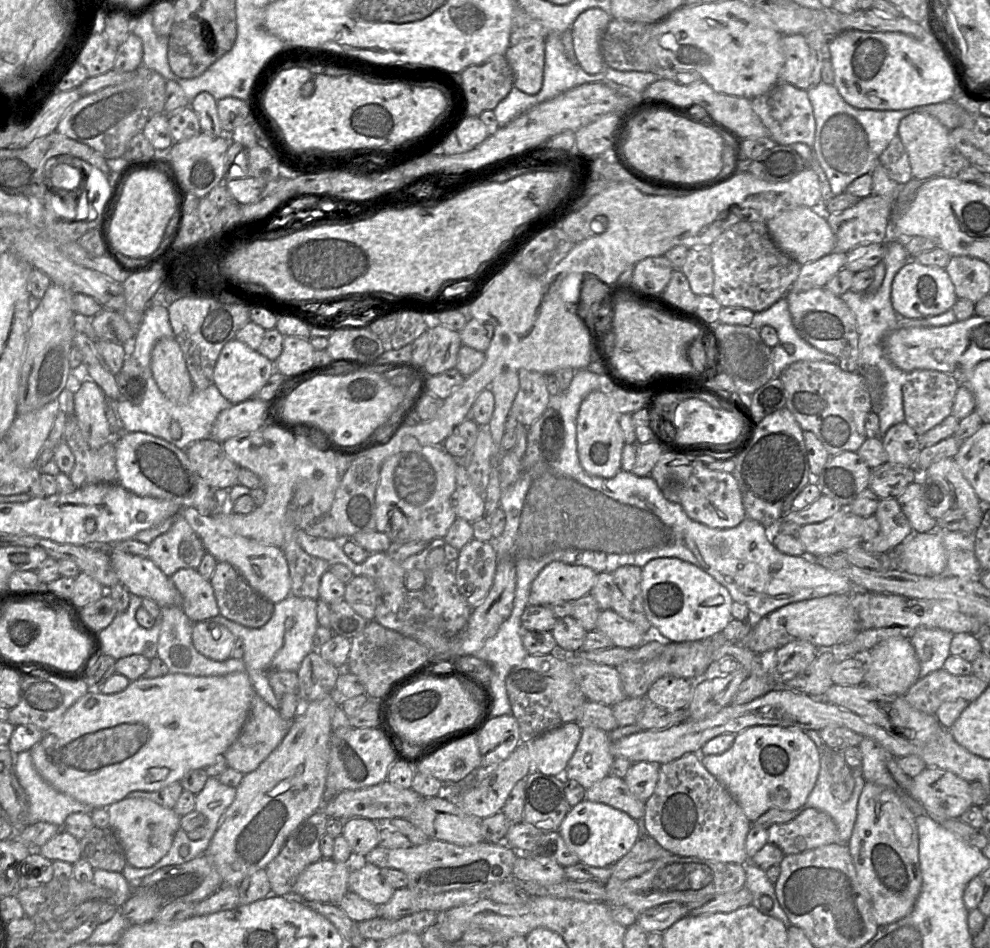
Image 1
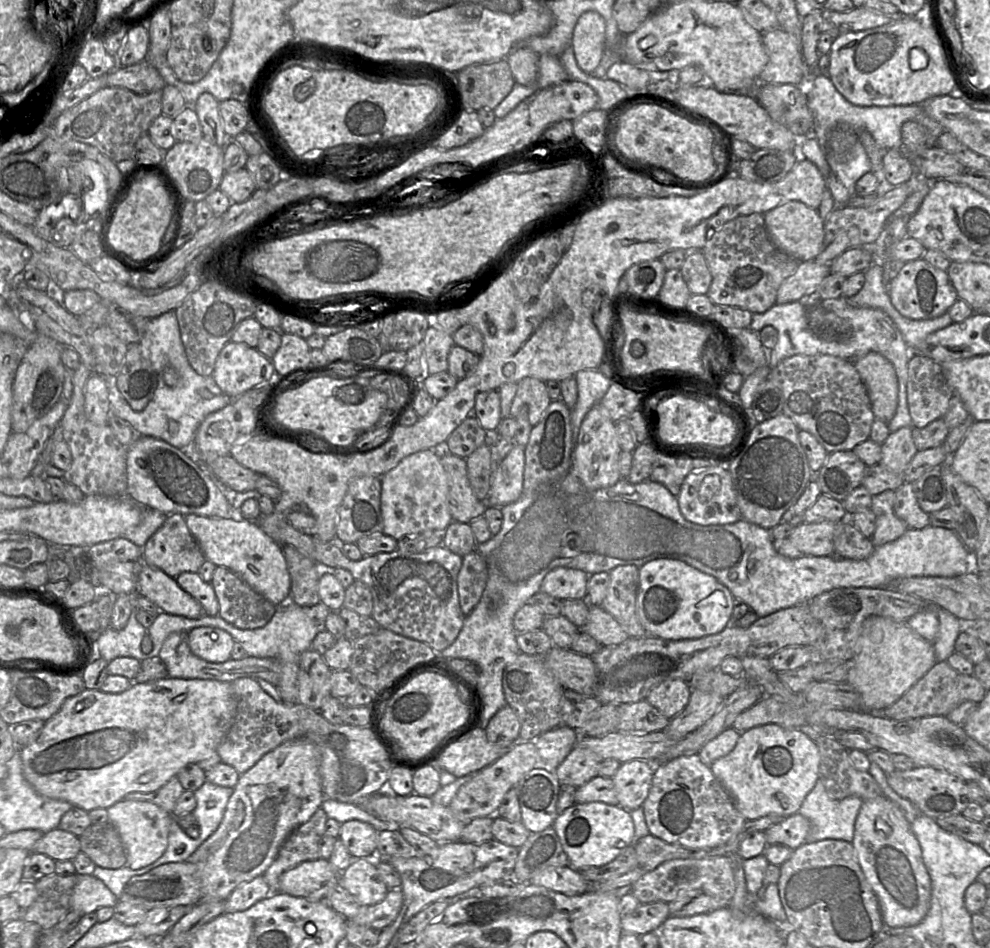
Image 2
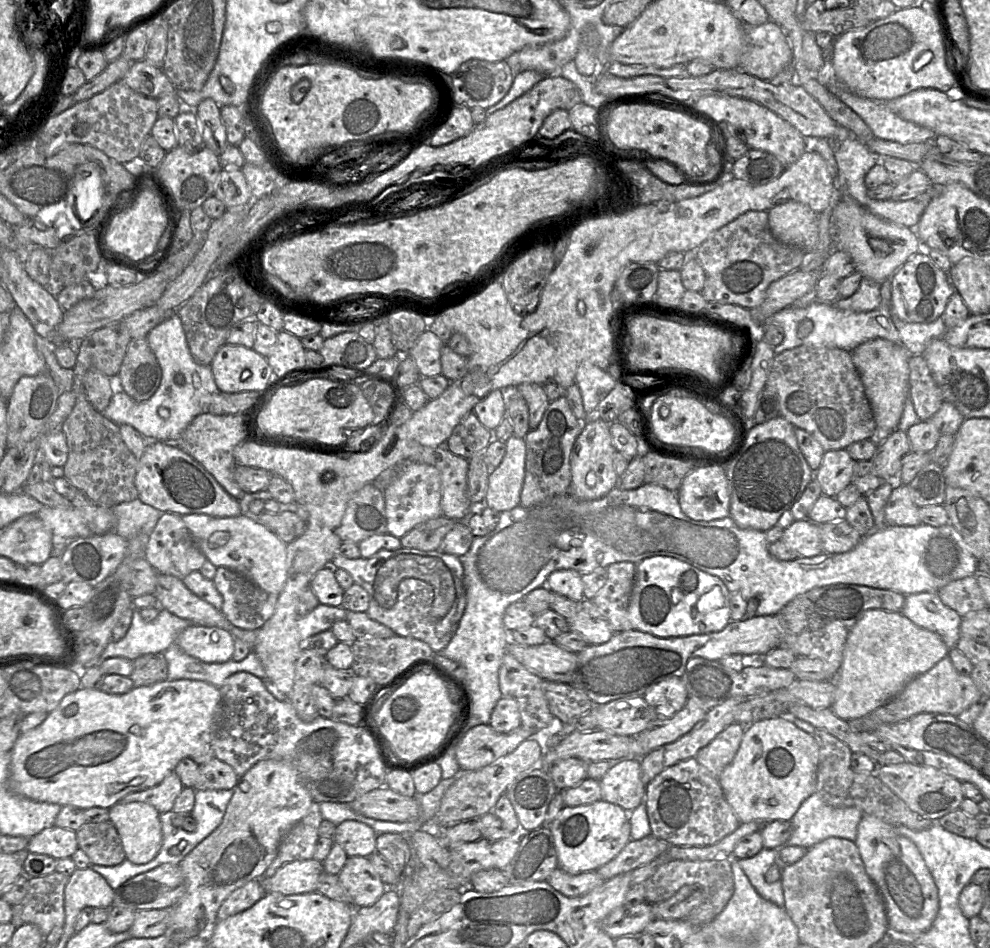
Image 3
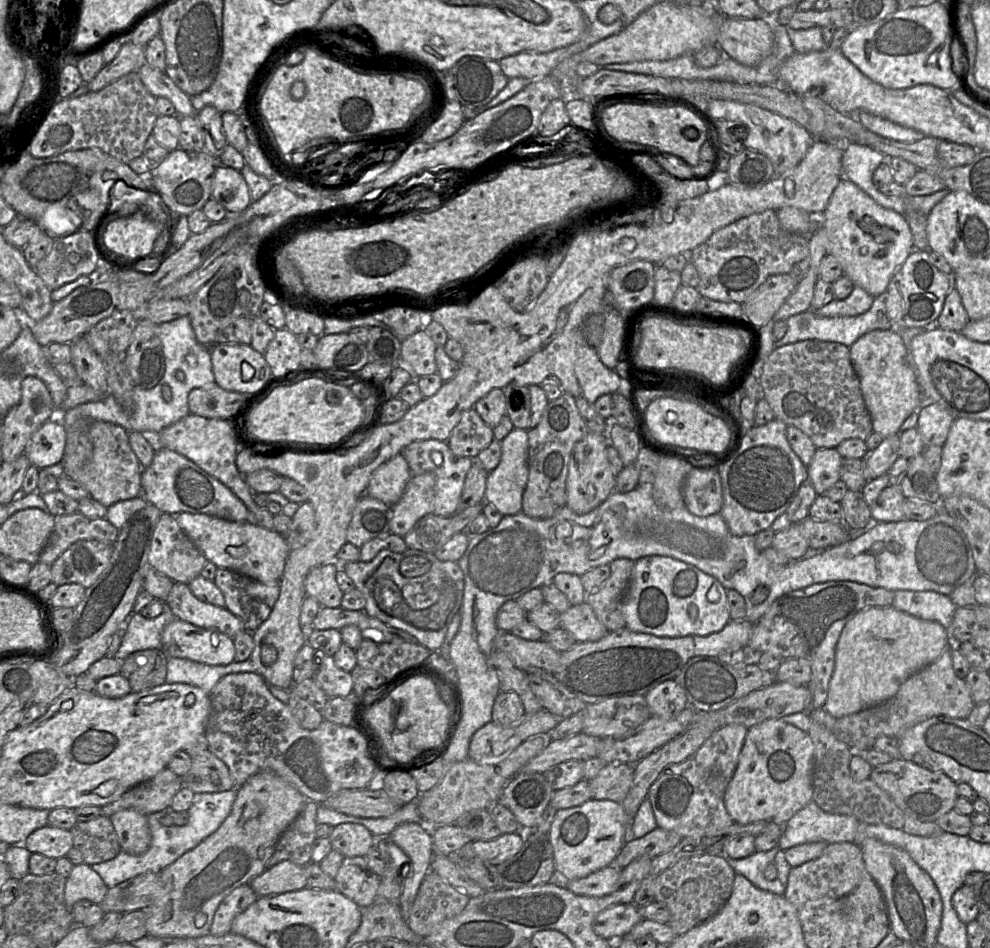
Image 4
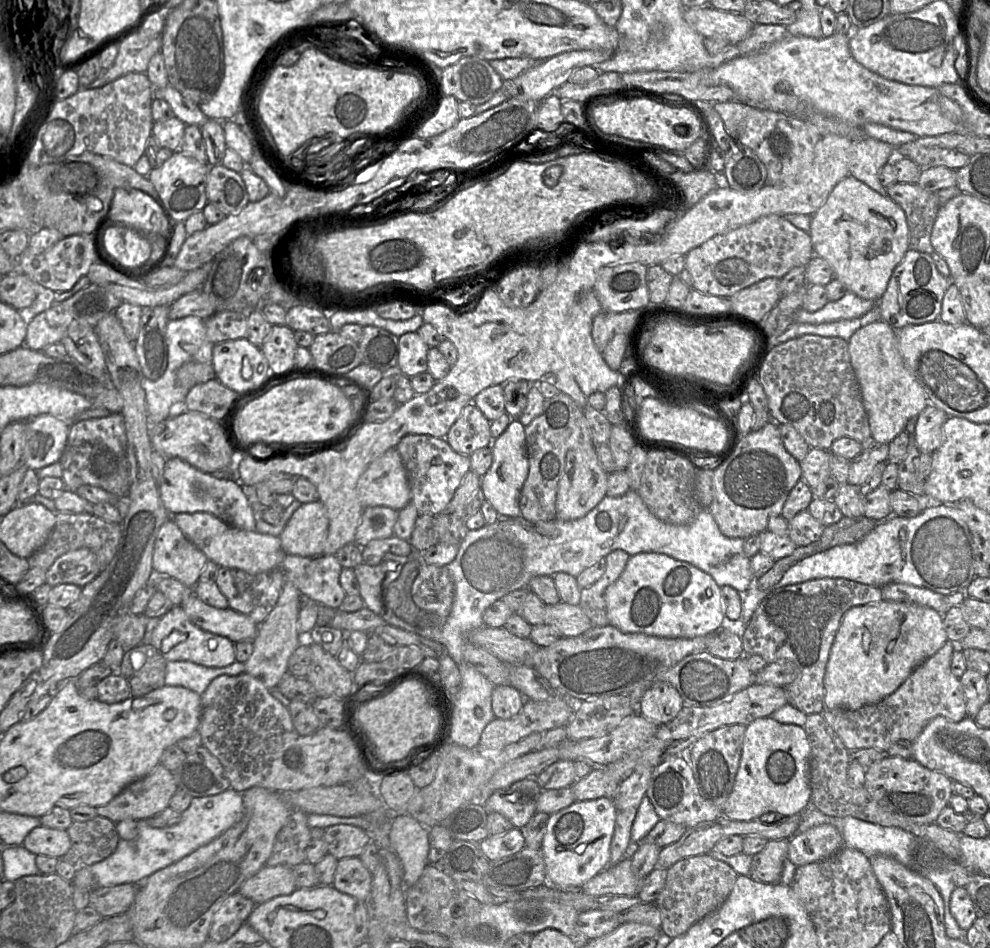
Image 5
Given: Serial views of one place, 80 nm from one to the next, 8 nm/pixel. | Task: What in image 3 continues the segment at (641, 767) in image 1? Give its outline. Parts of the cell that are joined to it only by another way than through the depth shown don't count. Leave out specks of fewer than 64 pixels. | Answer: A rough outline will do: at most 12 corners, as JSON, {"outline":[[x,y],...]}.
{"outline":[[640,759],[614,762],[601,799],[628,813],[643,803]]}

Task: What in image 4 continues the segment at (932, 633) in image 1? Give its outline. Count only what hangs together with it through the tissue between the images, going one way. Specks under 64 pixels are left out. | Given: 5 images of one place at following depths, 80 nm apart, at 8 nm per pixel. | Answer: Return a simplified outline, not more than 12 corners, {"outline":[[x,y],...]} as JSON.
{"outline":[[895,591],[892,606],[946,629],[956,610],[947,595]]}

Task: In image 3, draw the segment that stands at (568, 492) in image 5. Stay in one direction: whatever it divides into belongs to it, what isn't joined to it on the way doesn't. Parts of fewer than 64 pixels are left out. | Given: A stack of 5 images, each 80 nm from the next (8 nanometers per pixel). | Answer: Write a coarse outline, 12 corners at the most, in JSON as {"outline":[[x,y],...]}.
{"outline":[[588,417],[570,454],[569,493],[602,498],[618,486],[610,425]]}

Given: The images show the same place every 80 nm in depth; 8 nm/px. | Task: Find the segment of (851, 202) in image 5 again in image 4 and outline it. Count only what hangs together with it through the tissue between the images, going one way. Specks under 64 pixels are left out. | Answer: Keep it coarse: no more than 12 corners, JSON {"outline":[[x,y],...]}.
{"outline":[[842,177],[827,255],[873,297],[914,250],[905,217]]}

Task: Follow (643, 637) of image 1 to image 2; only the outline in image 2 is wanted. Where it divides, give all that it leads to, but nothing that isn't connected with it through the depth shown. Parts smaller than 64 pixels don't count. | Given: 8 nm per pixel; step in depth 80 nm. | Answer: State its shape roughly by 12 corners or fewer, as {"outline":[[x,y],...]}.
{"outline":[[589,606],[580,630],[601,646],[629,637],[611,614]]}

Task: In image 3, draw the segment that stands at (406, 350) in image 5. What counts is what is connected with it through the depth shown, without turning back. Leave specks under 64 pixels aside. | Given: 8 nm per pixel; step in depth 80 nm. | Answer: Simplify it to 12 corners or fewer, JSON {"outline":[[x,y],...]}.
{"outline":[[426,329],[410,349],[421,377],[441,373],[444,342]]}

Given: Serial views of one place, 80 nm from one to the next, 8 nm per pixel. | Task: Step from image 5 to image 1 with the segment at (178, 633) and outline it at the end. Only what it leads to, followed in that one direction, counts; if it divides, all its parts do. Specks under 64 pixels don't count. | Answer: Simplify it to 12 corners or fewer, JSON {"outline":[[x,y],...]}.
{"outline":[[195,623],[195,649],[215,661],[231,657],[236,639],[226,626]]}

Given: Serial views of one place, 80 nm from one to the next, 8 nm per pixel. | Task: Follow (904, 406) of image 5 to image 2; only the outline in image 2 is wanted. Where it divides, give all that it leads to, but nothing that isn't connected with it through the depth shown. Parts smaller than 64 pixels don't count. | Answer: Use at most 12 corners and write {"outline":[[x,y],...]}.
{"outline":[[877,352],[854,359],[875,418],[888,423],[898,403],[891,362]]}

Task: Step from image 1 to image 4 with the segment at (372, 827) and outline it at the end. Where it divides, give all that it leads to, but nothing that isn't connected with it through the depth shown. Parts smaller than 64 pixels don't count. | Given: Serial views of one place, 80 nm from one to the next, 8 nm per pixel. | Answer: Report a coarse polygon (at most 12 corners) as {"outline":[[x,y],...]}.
{"outline":[[362,825],[333,827],[332,849],[364,857],[376,838]]}

